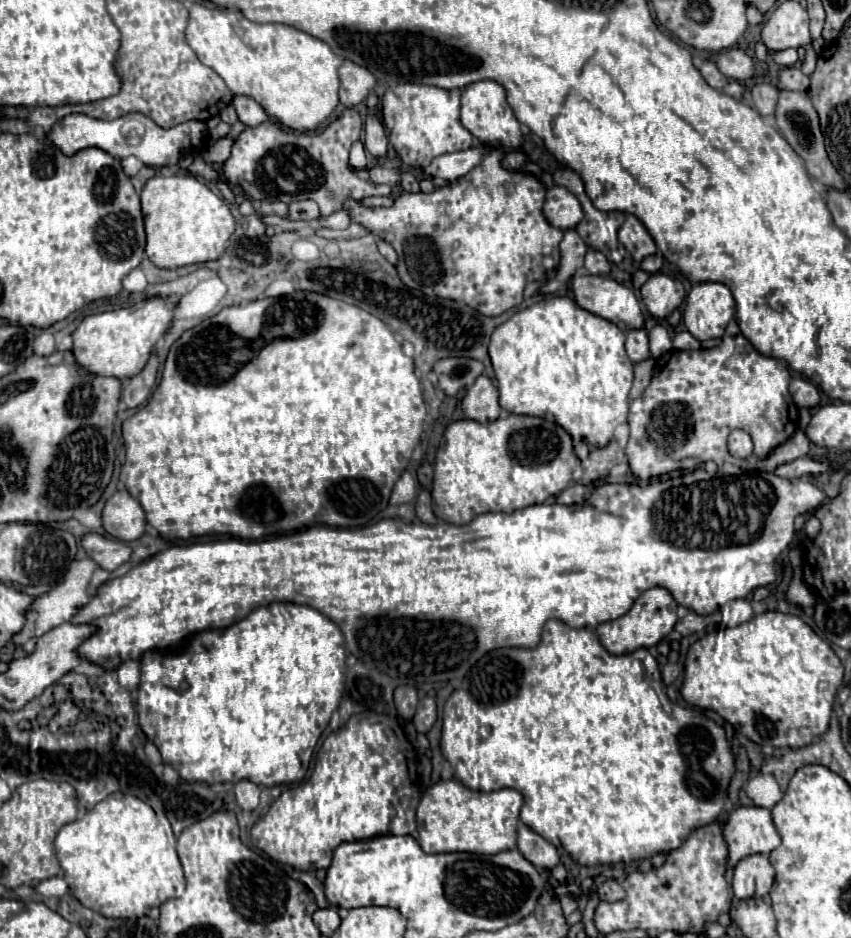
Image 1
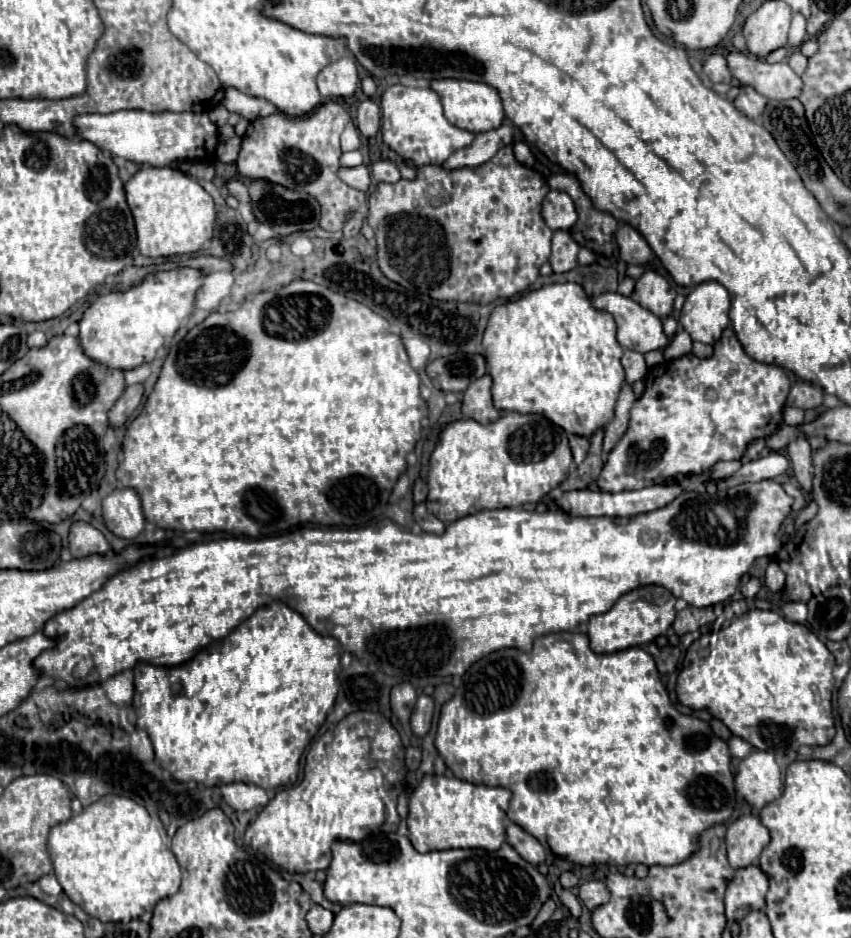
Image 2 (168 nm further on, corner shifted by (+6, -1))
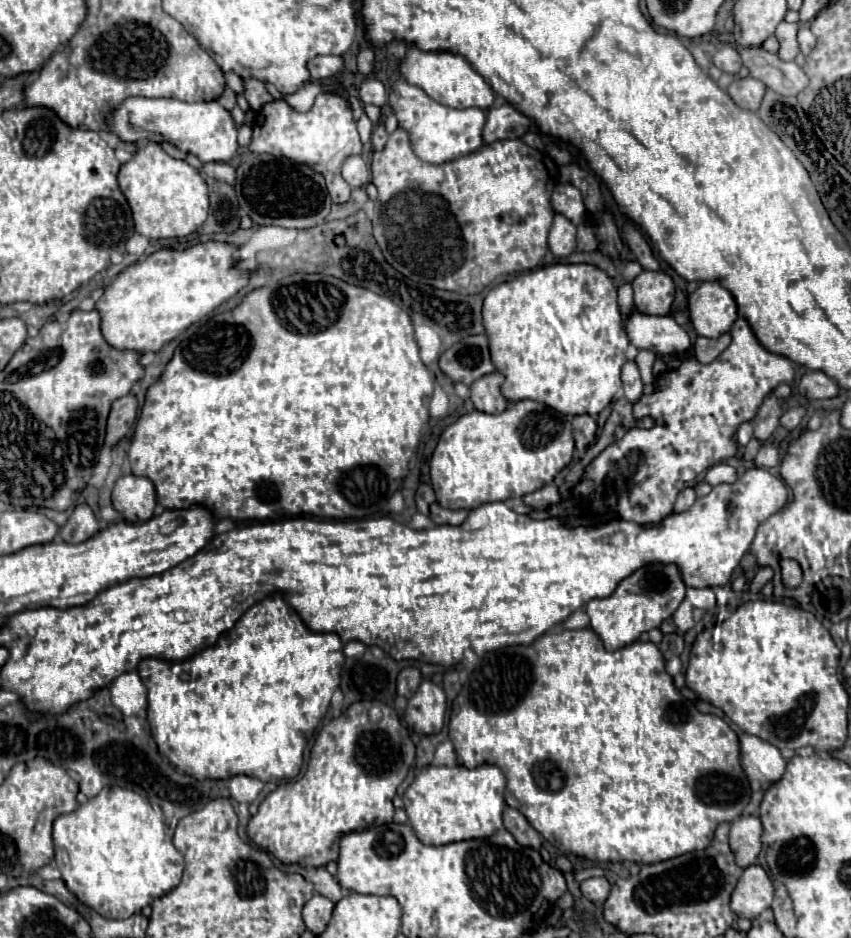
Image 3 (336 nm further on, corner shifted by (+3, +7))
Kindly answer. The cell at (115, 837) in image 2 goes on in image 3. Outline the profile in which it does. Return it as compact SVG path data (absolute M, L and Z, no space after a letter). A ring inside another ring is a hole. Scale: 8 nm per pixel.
M120 786L104 787L95 798L81 804L71 814L61 814L53 822L55 864L63 874L67 888L89 908L105 918L129 918L143 912L157 896L167 894L181 882L185 868L181 852L173 846L173 836L179 820L169 824L169 804L164 813L155 812L145 796Z

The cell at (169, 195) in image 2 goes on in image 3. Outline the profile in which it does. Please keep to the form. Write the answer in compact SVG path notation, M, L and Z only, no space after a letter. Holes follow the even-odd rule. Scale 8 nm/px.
M155 142L141 146L137 154L121 166L119 186L131 206L135 230L149 240L189 236L207 220L209 190L203 176L185 160L171 158Z

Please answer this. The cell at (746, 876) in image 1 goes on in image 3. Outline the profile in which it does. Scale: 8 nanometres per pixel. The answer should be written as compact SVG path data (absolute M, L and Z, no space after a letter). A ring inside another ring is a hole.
M755 864L743 870L733 894L731 910L743 918L755 918L773 902L773 884L767 872Z

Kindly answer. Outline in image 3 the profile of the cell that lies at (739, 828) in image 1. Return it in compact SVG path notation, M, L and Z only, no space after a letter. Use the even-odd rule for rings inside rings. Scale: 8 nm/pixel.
M741 816L731 824L729 846L741 868L757 862L757 856L761 852L761 834L763 824L759 816Z

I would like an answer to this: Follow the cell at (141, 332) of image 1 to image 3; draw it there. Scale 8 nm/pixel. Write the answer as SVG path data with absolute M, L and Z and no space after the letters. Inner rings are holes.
M221 242L197 244L189 250L159 250L143 262L123 270L105 286L95 310L101 314L101 334L117 350L159 352L165 342L179 336L193 322L235 296L249 280L249 272L239 272L231 260L235 246Z

